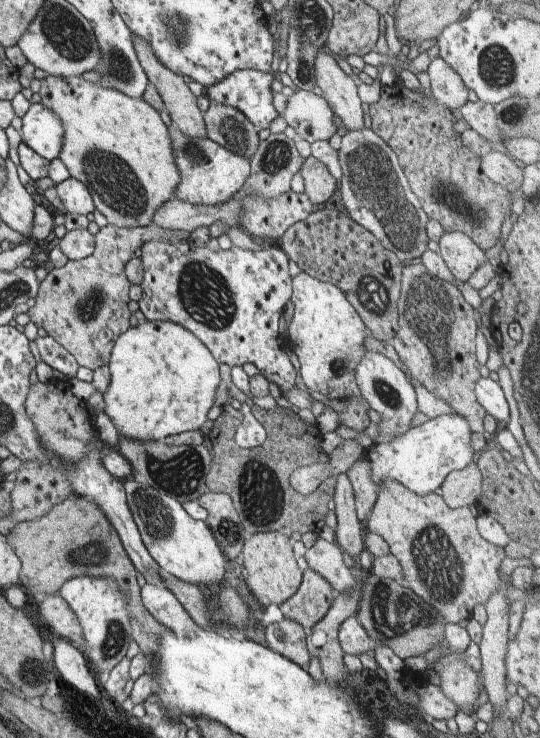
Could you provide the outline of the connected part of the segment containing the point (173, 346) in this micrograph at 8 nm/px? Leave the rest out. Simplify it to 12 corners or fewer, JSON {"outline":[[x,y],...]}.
{"outline":[[188,330],[116,340],[103,412],[120,437],[200,430],[219,363]]}

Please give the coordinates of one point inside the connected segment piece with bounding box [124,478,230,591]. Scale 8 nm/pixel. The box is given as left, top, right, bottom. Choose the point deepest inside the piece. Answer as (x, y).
(184, 547)

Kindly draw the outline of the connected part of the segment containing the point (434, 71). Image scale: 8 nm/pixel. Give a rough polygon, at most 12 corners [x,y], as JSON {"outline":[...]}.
{"outline":[[442,60],[428,68],[432,97],[448,109],[460,109],[469,91]]}

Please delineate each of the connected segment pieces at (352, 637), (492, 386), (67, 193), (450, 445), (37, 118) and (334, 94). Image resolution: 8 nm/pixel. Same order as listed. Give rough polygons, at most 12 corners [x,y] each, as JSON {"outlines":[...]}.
{"outlines":[[[354,614],[341,623],[344,654],[373,655],[375,643]],[[480,377],[477,402],[497,422],[507,424],[509,405],[498,382]],[[70,177],[55,188],[65,213],[88,215],[91,192]],[[456,412],[368,448],[371,480],[419,496],[474,458]],[[41,103],[22,118],[22,142],[50,162],[63,144],[60,120]],[[317,53],[316,85],[338,124],[365,129],[354,77],[342,61]]]}

